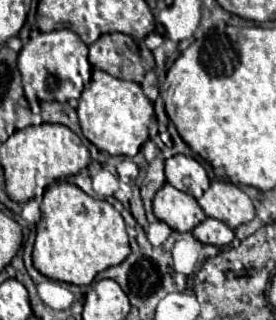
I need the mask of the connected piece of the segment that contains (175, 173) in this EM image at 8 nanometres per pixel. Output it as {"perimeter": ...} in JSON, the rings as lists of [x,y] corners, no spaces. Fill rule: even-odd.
{"perimeter":[[[176,154],[165,161],[166,182],[174,188],[187,192],[196,199],[208,188],[208,174],[200,162],[184,154]]]}

